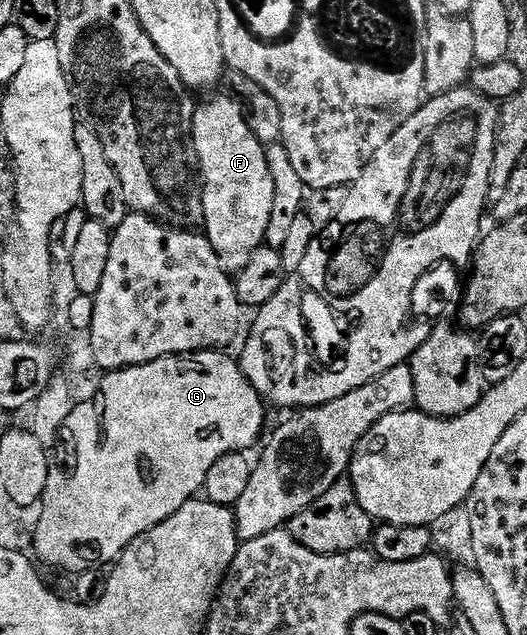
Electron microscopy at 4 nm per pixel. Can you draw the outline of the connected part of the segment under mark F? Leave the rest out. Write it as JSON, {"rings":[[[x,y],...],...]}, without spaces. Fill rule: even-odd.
{"rings":[[[223,95],[192,112],[192,145],[196,151],[196,163],[202,185],[202,232],[218,254],[218,262],[225,272],[235,274],[243,270],[246,262],[250,262],[250,254],[265,247],[266,230],[270,226],[270,214],[274,210],[274,178],[270,178],[265,145],[260,144],[258,138],[254,138],[239,103],[231,95]]]}

